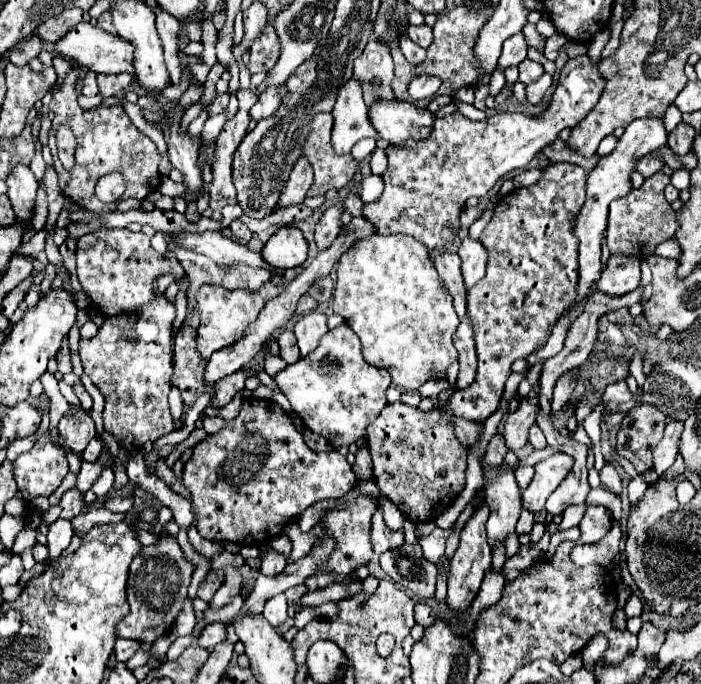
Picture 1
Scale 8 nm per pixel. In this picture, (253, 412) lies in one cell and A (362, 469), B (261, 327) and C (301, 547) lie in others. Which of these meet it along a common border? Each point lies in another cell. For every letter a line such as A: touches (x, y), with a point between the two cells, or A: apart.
A: touches (355, 473)
B: apart
C: touches (289, 525)

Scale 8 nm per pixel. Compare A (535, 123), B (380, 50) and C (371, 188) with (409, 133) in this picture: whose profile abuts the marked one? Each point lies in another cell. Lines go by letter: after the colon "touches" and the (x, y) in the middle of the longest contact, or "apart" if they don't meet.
A: touches (418, 141)
B: touches (382, 99)
C: apart

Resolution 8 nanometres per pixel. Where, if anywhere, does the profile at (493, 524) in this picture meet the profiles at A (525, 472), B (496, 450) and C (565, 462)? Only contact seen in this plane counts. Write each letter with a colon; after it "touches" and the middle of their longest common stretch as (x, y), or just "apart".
A: touches (516, 481)
B: touches (492, 465)
C: touches (521, 499)

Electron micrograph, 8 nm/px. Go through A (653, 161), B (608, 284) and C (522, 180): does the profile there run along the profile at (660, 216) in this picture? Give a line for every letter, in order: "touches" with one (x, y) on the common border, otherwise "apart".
A: touches (654, 173)
B: touches (626, 253)
C: apart

